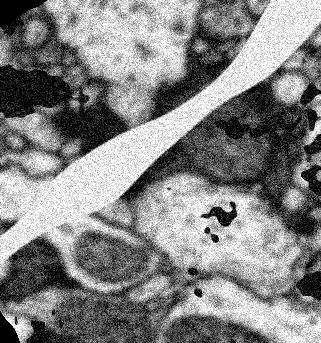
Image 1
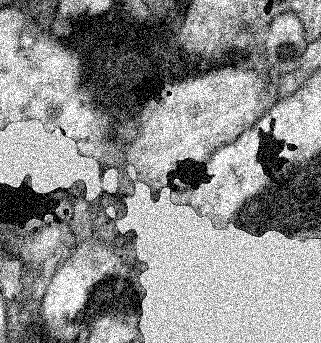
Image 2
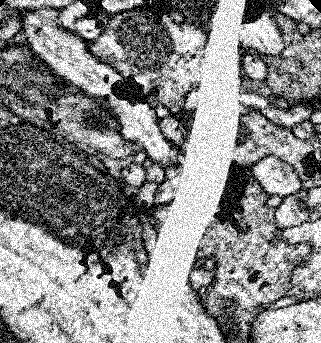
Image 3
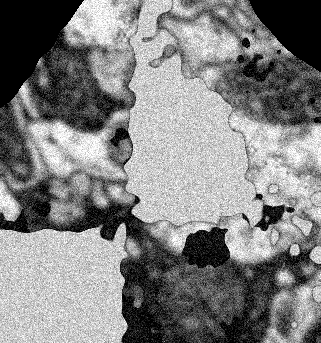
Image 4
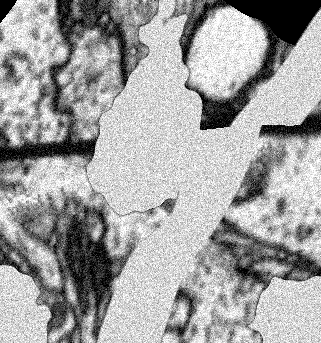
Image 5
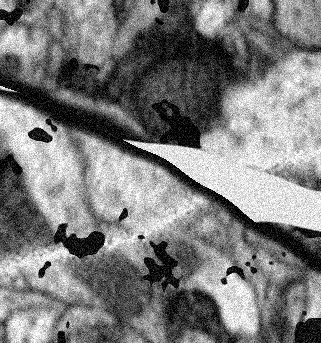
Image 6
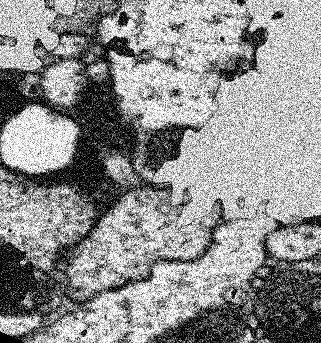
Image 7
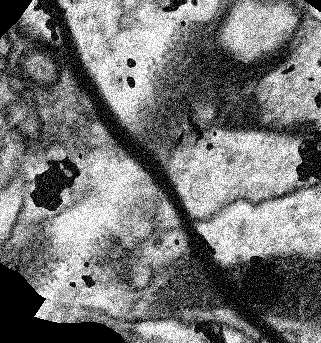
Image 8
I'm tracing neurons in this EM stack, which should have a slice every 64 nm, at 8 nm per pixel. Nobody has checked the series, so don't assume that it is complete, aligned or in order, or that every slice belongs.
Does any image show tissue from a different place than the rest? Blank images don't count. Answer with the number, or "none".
3

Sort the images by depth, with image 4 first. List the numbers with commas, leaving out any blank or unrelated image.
4, 1, 6, 2, 8, 7, 5

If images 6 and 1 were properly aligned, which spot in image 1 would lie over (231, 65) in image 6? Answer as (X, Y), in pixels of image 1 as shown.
(216, 62)

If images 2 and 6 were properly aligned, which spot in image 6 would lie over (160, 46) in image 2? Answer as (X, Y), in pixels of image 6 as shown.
(137, 62)

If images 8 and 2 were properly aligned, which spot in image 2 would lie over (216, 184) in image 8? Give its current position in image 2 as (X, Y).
(191, 144)

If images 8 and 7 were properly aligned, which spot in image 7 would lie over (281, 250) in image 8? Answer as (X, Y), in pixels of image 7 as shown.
(158, 327)

